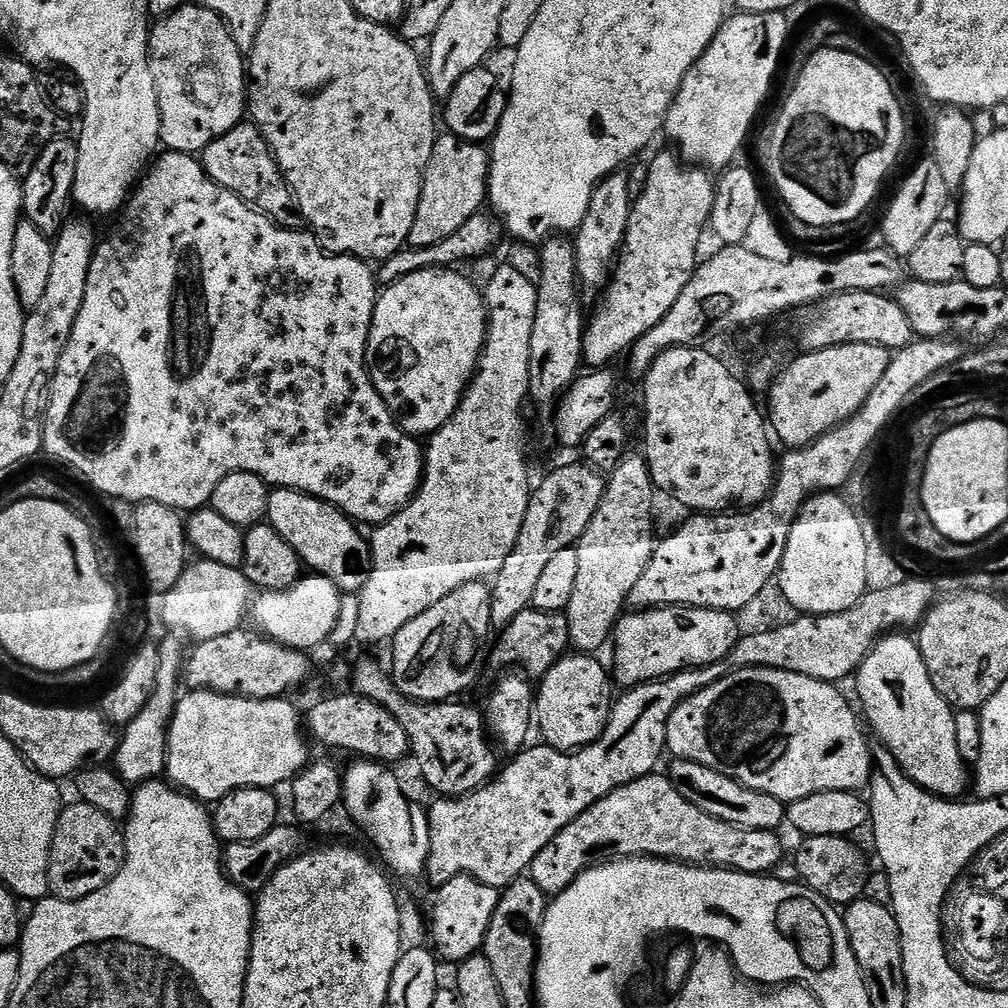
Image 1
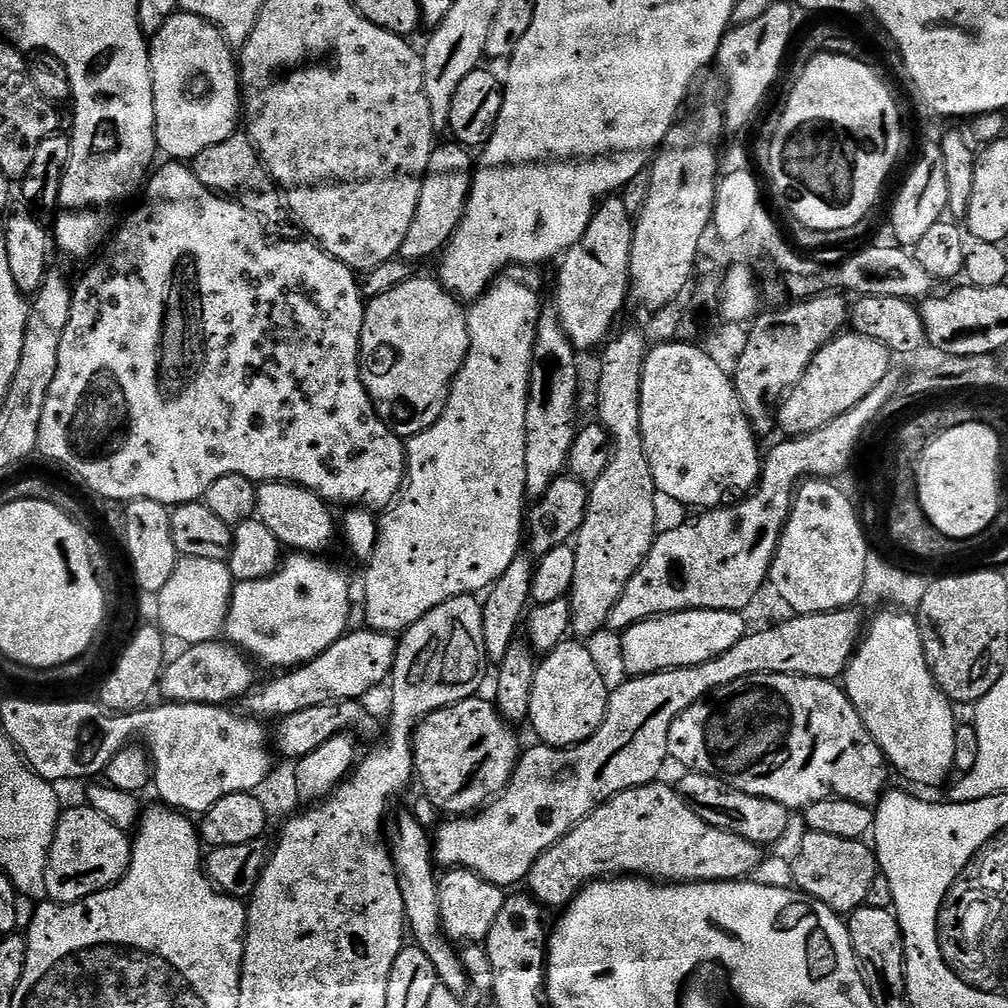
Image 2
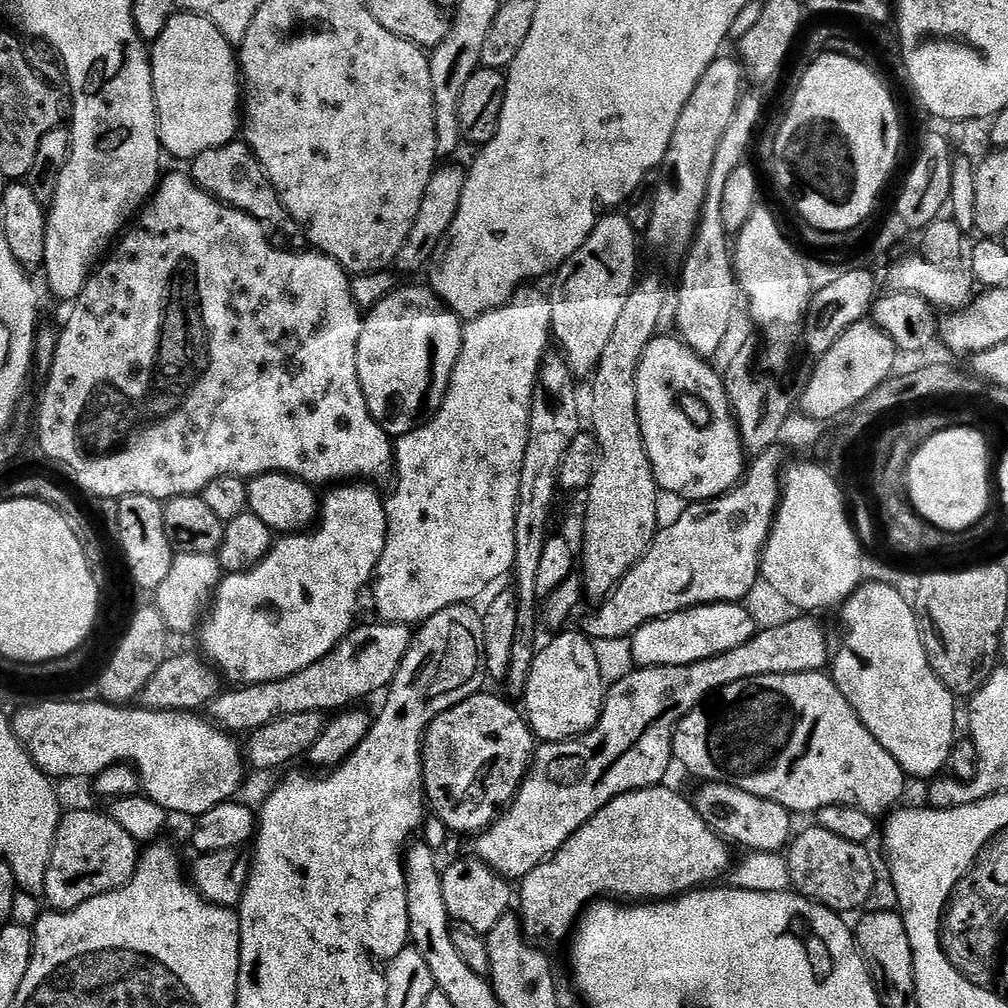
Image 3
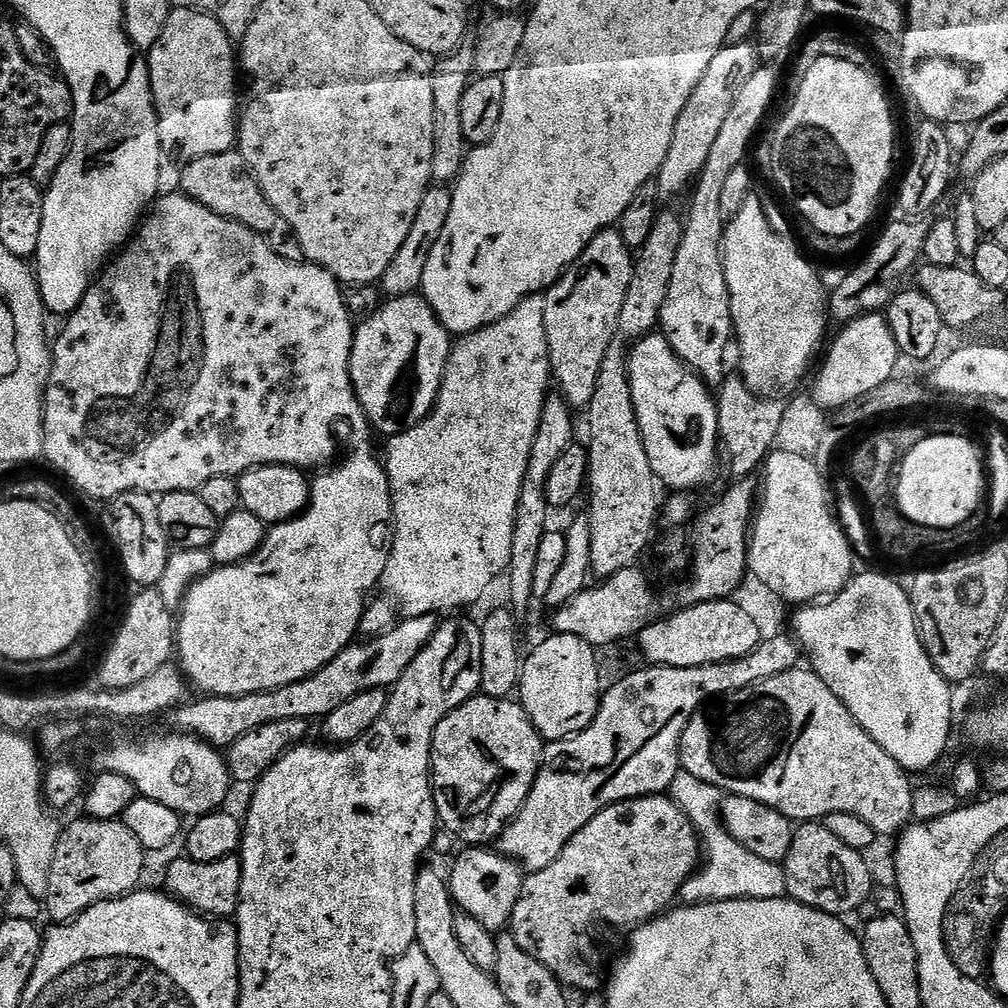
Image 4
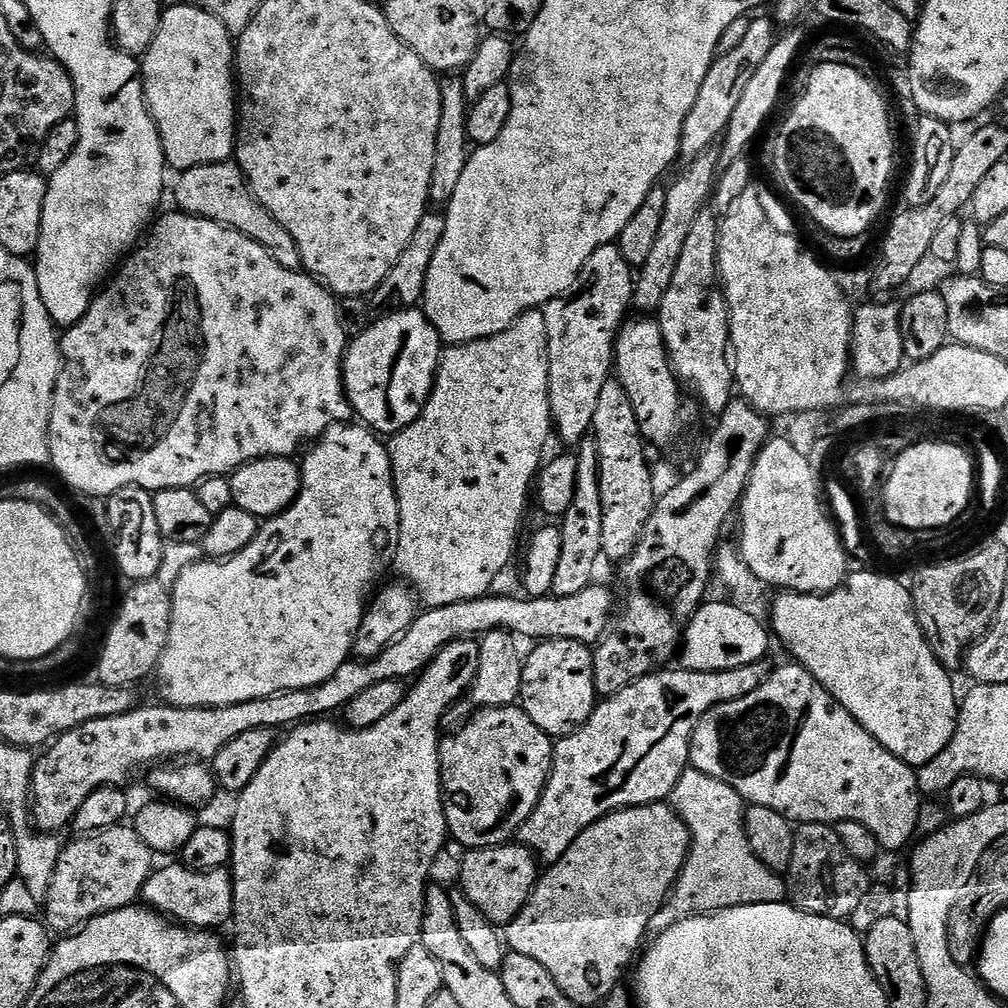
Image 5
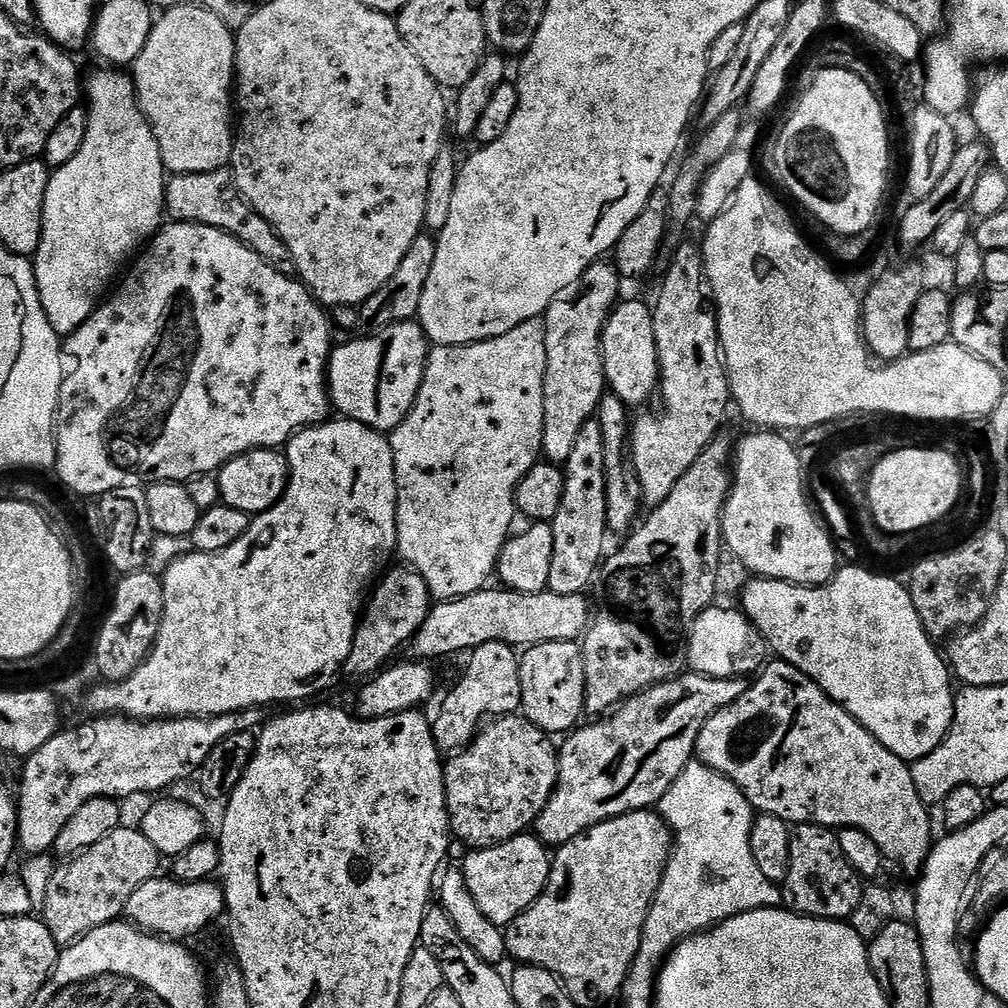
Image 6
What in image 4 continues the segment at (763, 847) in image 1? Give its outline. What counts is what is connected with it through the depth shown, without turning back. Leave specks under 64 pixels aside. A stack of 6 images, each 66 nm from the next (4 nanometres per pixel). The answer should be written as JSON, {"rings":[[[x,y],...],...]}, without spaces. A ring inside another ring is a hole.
{"rings":[[[671,795],[639,796],[633,800],[623,800],[617,804],[612,804],[606,810],[599,812],[594,818],[590,818],[590,822],[586,822],[586,826],[582,826],[582,830],[578,830],[578,834],[574,834],[574,838],[570,838],[570,842],[566,842],[562,854],[558,854],[558,858],[554,858],[554,862],[550,862],[550,866],[546,866],[546,870],[538,870],[525,875],[522,894],[518,898],[518,906],[514,906],[510,933],[514,940],[518,942],[518,946],[526,954],[530,954],[530,957],[537,959],[542,966],[546,966],[546,969],[552,971],[565,989],[577,988],[580,994],[599,993],[606,984],[606,968],[600,965],[600,956],[596,953],[596,924],[609,924],[612,928],[635,930],[640,925],[656,919],[657,916],[669,911],[677,903],[684,883],[692,877],[693,872],[699,869],[701,863],[701,837],[698,835],[691,818],[681,810],[679,804],[672,799]]]}

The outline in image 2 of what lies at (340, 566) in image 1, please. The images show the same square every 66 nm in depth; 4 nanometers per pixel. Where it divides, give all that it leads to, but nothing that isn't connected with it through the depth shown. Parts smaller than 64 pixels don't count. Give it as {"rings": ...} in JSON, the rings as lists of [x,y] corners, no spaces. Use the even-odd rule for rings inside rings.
{"rings":[[[269,480],[261,483],[256,490],[256,511],[258,519],[266,526],[270,526],[273,532],[280,540],[285,549],[295,550],[300,554],[320,554],[323,548],[331,542],[335,536],[338,536],[338,528],[332,525],[333,509],[324,501],[321,496],[314,494],[308,488],[300,488],[297,484],[287,484],[281,480]]]}

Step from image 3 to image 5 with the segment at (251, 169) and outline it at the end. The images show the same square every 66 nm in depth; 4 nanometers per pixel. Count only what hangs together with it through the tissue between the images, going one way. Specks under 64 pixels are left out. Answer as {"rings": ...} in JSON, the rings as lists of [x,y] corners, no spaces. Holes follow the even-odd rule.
{"rings":[[[225,162],[194,166],[175,178],[175,207],[179,211],[186,212],[189,216],[201,216],[210,222],[218,222],[246,234],[246,238],[258,242],[258,246],[262,246],[262,250],[266,250],[266,254],[270,254],[270,258],[274,258],[278,266],[286,266],[286,270],[298,272],[303,269],[302,254],[298,254],[298,242],[294,242],[294,238],[290,238],[290,230],[279,224],[274,214],[270,214],[270,210],[266,210],[266,206],[258,202],[239,164]]]}

